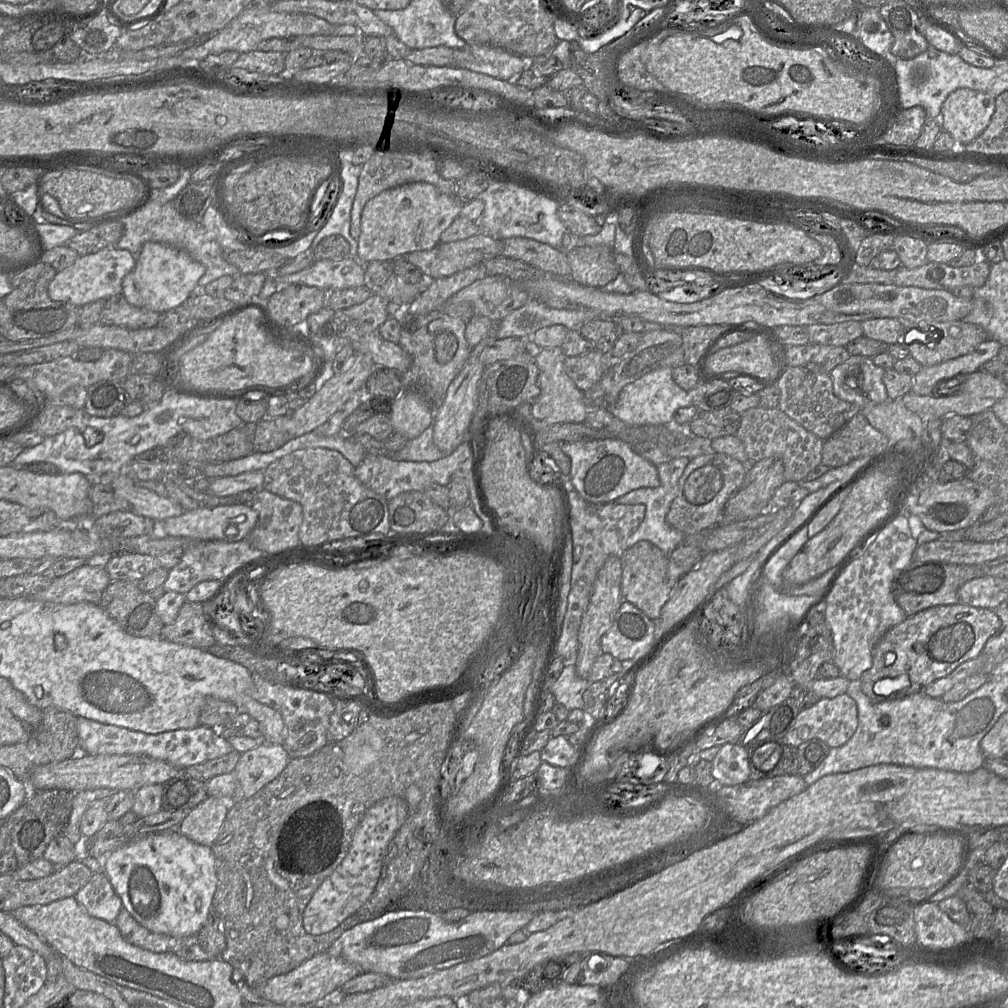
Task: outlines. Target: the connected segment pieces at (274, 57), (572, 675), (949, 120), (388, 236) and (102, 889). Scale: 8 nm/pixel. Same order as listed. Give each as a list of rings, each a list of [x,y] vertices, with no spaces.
[[[254,50],[240,53],[232,68],[240,68],[267,75],[279,75],[285,70],[282,52]]]
[[[566,664],[557,680],[550,686],[555,701],[563,704],[569,711],[584,710],[583,694],[594,682],[580,677],[575,664]]]
[[[959,88],[944,101],[940,124],[960,144],[967,145],[989,125],[996,97],[970,88]]]
[[[412,182],[386,189],[370,199],[361,214],[358,257],[362,264],[394,260],[404,254],[430,250],[461,212],[463,204],[427,182]]]
[[[104,872],[93,873],[88,883],[74,897],[89,915],[109,923],[115,922],[120,911],[123,909],[121,898],[115,892],[111,881]]]

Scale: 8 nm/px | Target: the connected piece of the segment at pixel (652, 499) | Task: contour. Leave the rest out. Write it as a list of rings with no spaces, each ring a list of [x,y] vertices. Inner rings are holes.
[[[686,457],[672,458],[666,463],[657,465],[660,485],[656,488],[639,488],[633,490],[621,497],[616,503],[625,505],[643,504],[646,508],[645,517],[639,527],[631,534],[627,541],[627,547],[630,548],[639,541],[649,541],[657,546],[666,555],[675,550],[684,540],[684,534],[671,527],[666,521],[666,515],[670,509],[671,503],[677,495],[678,482],[681,478],[690,459]]]

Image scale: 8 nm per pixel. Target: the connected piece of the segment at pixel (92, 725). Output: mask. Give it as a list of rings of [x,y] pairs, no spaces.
[[[84,717],[77,718],[79,750],[82,754],[145,755],[164,761],[178,769],[185,769],[224,756],[234,749],[229,741],[211,728],[199,725],[192,729],[178,729],[159,734],[147,734],[115,725],[103,724]]]

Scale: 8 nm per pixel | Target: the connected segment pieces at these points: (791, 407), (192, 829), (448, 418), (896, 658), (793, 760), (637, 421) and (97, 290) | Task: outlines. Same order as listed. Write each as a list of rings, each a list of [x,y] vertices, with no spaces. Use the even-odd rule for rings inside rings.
[[[790,366],[777,383],[780,389],[778,408],[792,420],[822,440],[829,438],[860,412],[856,404],[839,399],[833,392],[829,373]]]
[[[207,797],[188,813],[178,831],[197,844],[211,847],[220,834],[228,810],[229,803]]]
[[[492,323],[488,334],[473,348],[463,369],[451,382],[442,405],[434,411],[433,440],[438,449],[445,456],[450,455],[465,440],[470,441],[469,430],[472,419],[478,407],[478,385],[485,370],[485,366],[479,360],[481,352],[496,340],[499,323]]]
[[[964,604],[937,606],[923,610],[892,627],[880,639],[872,650],[872,667],[865,671],[859,681],[861,689],[874,703],[902,699],[905,696],[921,692],[934,681],[946,677],[960,664],[978,657],[988,639],[1001,630],[1002,623],[994,610],[975,608]],[[884,678],[899,678],[901,688],[889,697],[875,694],[873,688],[877,681]]]
[[[782,739],[752,740],[746,745],[749,762],[749,779],[759,780],[781,775],[799,774],[805,776],[813,771],[828,755],[830,747],[818,739],[810,739],[797,748],[786,745]]]
[[[663,367],[653,370],[636,381],[626,385],[618,396],[614,407],[608,411],[630,426],[673,425],[675,412],[692,405],[687,391],[679,387],[672,377],[672,368]]]
[[[103,248],[96,253],[78,256],[72,265],[57,271],[48,284],[48,295],[54,301],[62,301],[82,307],[97,300],[107,300],[122,294],[122,281],[135,266],[135,257],[128,250]]]

